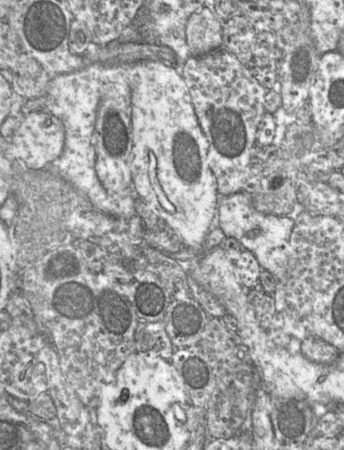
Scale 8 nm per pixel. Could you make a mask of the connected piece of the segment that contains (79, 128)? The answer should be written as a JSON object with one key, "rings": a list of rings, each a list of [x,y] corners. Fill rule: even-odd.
{"rings":[[[96,63],[73,73],[52,77],[44,92],[47,97],[45,111],[61,120],[65,130],[62,154],[49,168],[84,194],[95,209],[121,222],[126,222],[136,214],[136,196],[133,190],[130,194],[110,195],[98,179],[95,171],[95,122],[100,101],[104,97],[130,100],[135,80],[135,66],[136,63],[116,65]]]}

